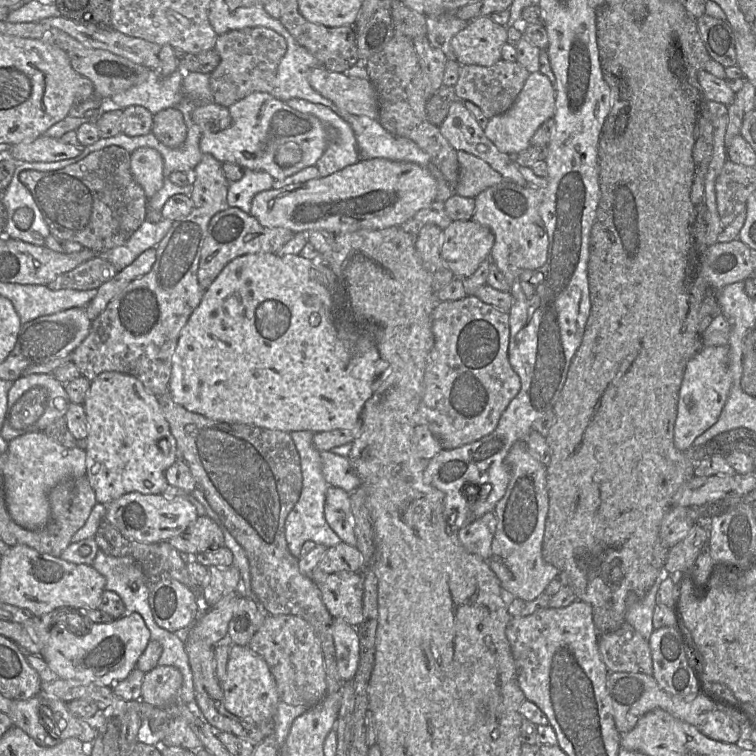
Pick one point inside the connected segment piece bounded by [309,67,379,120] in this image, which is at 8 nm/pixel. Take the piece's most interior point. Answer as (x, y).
(356, 96)

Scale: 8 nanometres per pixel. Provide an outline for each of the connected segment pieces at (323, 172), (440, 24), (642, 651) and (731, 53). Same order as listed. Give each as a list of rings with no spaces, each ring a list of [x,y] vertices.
[[[293,98],[286,104],[305,114],[317,117],[327,132],[327,147],[316,163],[321,177],[329,176],[360,161],[357,141],[351,125],[330,108]]]
[[[454,13],[437,17],[427,17],[427,39],[431,46],[441,50],[448,59],[454,59],[451,52],[451,40],[469,22],[458,18]]]
[[[630,624],[598,638],[598,648],[608,671],[653,675],[649,641]]]
[[[703,14],[696,19],[702,41],[712,59],[724,68],[737,65],[735,33],[726,20]]]

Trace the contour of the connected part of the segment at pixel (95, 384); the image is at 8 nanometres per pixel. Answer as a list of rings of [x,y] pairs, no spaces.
[[[104,371],[97,375],[90,383],[86,392],[83,407],[86,415],[87,437],[86,437],[86,477],[95,492],[95,498],[98,503],[109,504],[129,492],[139,492],[142,494],[162,494],[169,485],[165,478],[165,471],[176,461],[176,440],[170,431],[169,424],[164,417],[158,396],[146,391],[142,382],[137,378],[116,371]]]

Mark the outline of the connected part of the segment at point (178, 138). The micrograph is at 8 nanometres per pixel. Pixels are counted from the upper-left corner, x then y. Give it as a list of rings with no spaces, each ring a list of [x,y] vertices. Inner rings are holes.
[[[175,107],[154,114],[152,133],[167,147],[181,147],[187,138],[187,126],[181,111]]]

